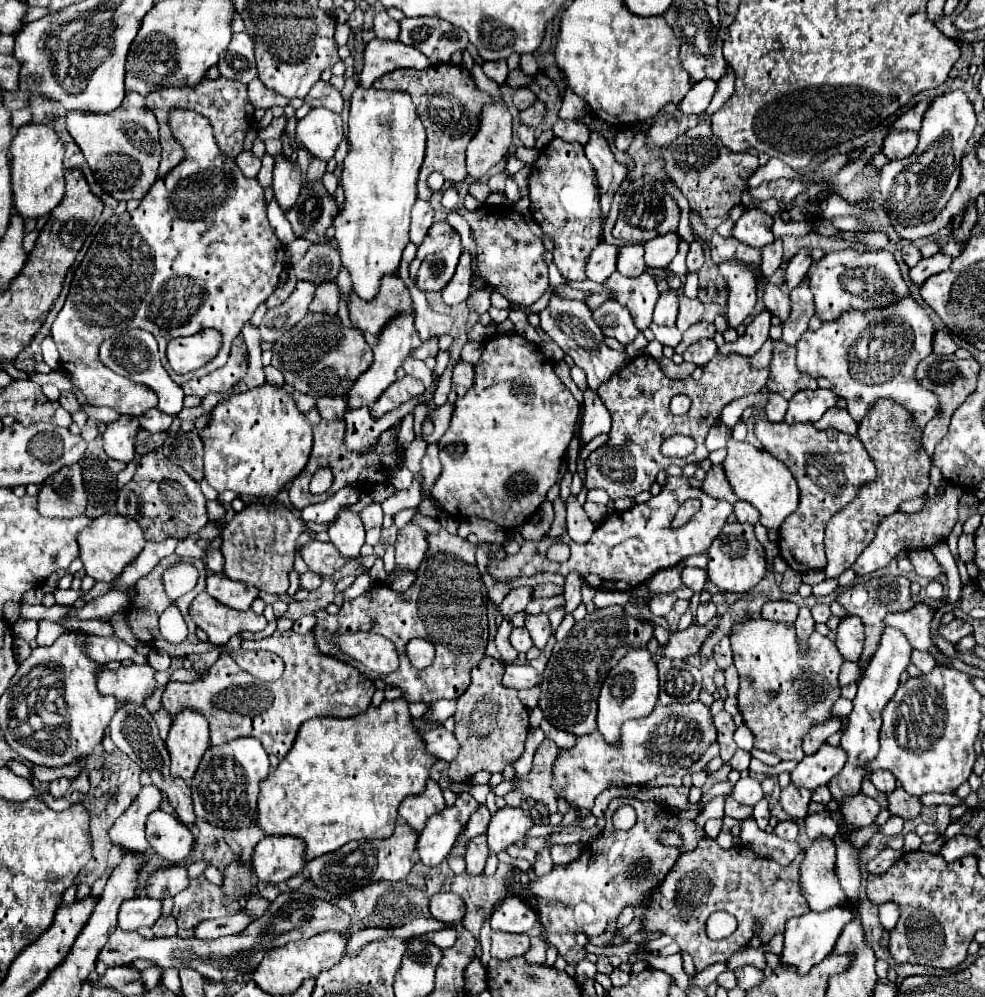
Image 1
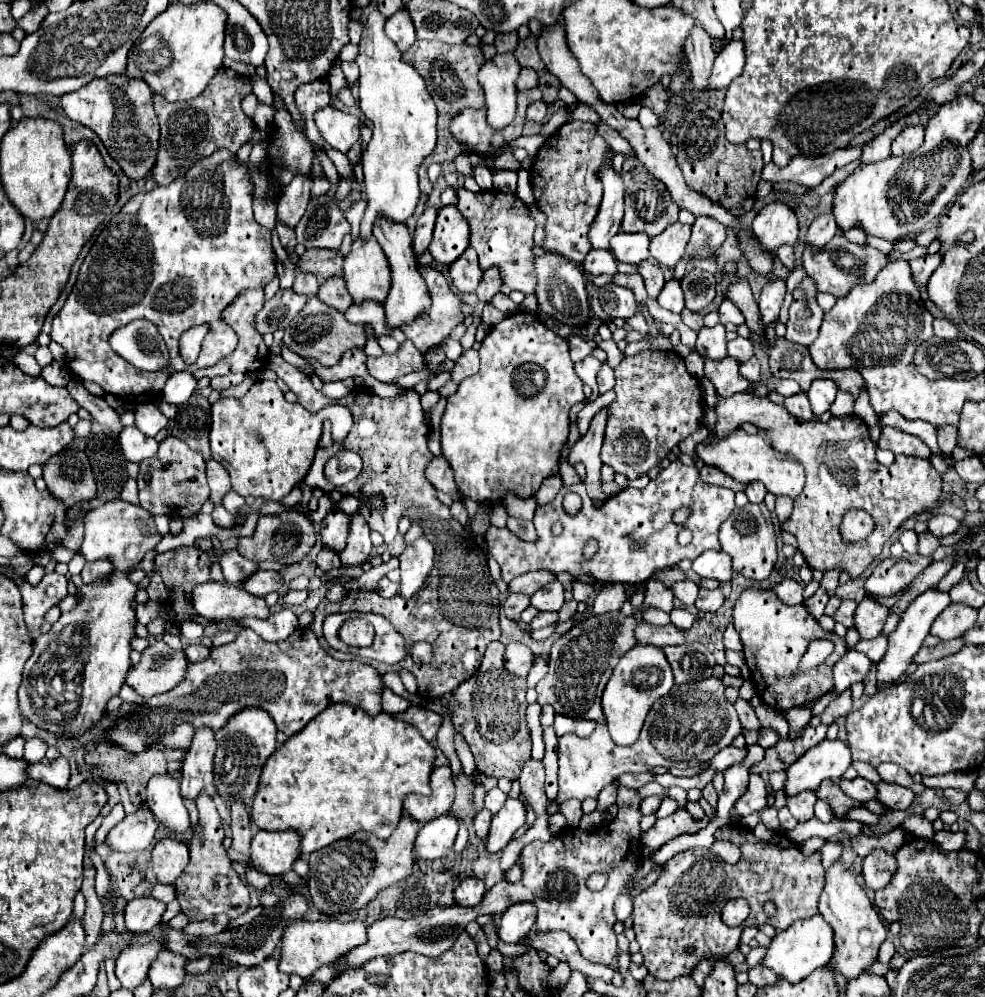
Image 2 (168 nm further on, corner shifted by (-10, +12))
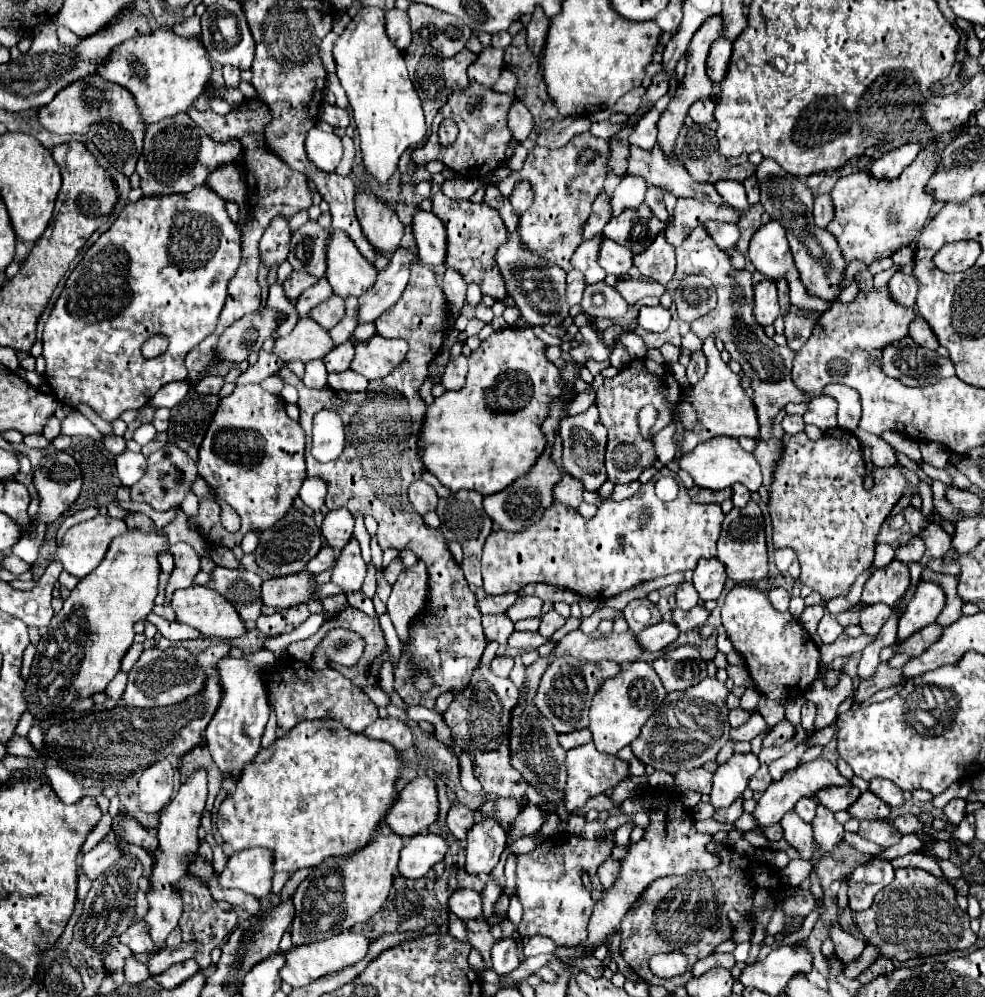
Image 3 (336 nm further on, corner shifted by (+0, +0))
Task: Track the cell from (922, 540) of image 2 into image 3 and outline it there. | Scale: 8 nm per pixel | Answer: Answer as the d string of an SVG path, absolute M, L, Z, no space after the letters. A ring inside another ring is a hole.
M912 536L908 544L904 544L896 550L896 558L904 564L912 564L912 562L918 562L924 556L924 550L926 550L924 540L920 536Z

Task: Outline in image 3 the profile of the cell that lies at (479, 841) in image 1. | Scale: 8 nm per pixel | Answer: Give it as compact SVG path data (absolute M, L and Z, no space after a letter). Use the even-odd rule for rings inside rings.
M452 804L448 810L448 830L458 838L464 840L466 832L474 826L474 812L462 804Z

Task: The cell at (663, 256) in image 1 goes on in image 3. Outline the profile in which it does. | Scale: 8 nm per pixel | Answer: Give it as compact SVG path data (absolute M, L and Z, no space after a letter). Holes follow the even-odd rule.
M658 234L658 238L640 254L634 256L634 266L640 270L642 276L656 280L660 284L668 284L674 276L674 246L670 246L664 238L664 234Z

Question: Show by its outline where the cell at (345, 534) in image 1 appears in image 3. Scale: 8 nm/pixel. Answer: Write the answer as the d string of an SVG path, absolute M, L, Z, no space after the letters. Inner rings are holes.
M352 538L344 546L334 564L332 584L336 584L344 594L350 594L350 592L360 592L364 578L366 578L366 562L360 556L358 540Z

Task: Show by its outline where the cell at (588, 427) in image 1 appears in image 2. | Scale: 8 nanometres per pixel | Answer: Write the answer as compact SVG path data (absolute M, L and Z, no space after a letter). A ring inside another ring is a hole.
M602 408L600 412L596 412L596 416L590 422L588 434L576 442L576 446L572 448L568 460L570 464L576 462L584 462L586 466L586 480L584 486L588 490L588 496L592 496L594 500L604 502L606 496L602 492L602 480L600 480L600 448L602 448L602 438L604 438L604 426L608 422L608 408Z

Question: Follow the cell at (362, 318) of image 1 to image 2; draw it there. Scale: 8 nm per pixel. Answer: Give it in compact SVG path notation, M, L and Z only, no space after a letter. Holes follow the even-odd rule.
M376 238L370 240L356 240L352 244L352 252L348 258L344 258L344 280L348 286L348 292L354 300L354 304L362 304L366 300L374 300L378 304L384 302L384 298L388 296L388 290L392 286L392 272L388 266L388 260L384 256L384 252L380 250L380 244L376 242Z

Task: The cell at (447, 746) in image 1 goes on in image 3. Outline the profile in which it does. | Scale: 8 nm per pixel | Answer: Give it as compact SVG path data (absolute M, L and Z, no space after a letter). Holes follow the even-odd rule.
M378 718L364 730L364 734L372 740L384 740L392 744L400 752L414 746L412 730L402 720L396 720L396 718Z

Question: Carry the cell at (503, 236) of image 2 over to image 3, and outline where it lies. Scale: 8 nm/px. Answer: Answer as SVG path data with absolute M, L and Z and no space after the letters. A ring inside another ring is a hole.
M442 192L432 194L432 212L442 220L446 228L446 262L444 266L462 274L462 278L470 284L476 282L482 294L488 294L496 300L502 300L506 294L502 276L498 274L498 266L494 262L496 250L506 242L508 230L498 214L498 210L490 208L486 202L474 204L470 200L454 200L444 196Z

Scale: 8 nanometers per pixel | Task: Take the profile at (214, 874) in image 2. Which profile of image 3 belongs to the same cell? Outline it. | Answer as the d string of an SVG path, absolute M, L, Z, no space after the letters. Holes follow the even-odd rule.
M194 876L182 878L180 882L182 890L182 900L184 900L184 912L180 918L180 930L182 930L182 942L194 942L196 944L196 954L194 960L198 966L204 970L210 966L210 952L234 930L236 926L236 912L232 904L228 902L216 902L208 890L208 886Z

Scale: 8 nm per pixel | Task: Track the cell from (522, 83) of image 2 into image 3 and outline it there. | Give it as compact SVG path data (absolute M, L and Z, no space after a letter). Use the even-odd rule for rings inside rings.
M504 68L502 74L500 74L500 78L498 78L498 82L494 84L494 90L496 90L496 92L508 92L508 94L514 94L516 86L518 86L518 78L516 78L510 70Z

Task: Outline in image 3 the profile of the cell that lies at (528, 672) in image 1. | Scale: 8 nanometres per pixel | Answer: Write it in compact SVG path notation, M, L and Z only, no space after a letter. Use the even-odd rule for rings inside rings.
M496 656L496 658L490 662L490 670L492 670L496 676L502 676L502 678L508 678L512 666L514 666L514 658L510 658L510 656Z

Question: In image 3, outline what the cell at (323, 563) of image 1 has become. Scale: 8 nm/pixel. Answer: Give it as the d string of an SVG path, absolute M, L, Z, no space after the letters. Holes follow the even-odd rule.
M330 510L324 516L324 524L322 524L322 536L326 538L326 544L332 546L336 552L342 550L348 540L352 538L352 530L354 530L354 516L348 510Z

